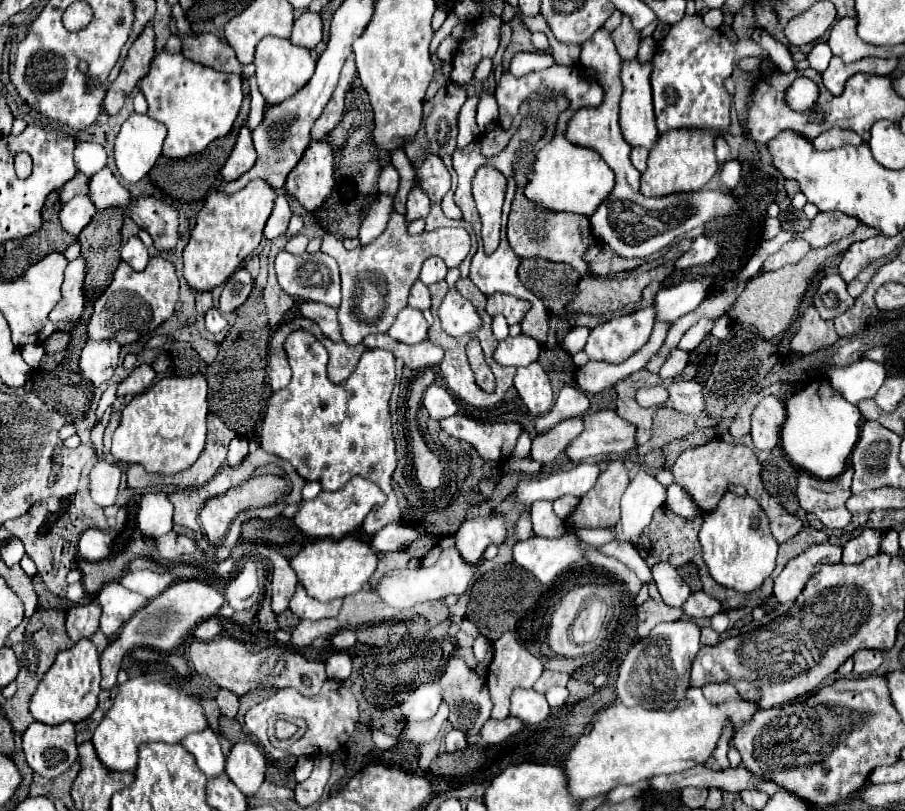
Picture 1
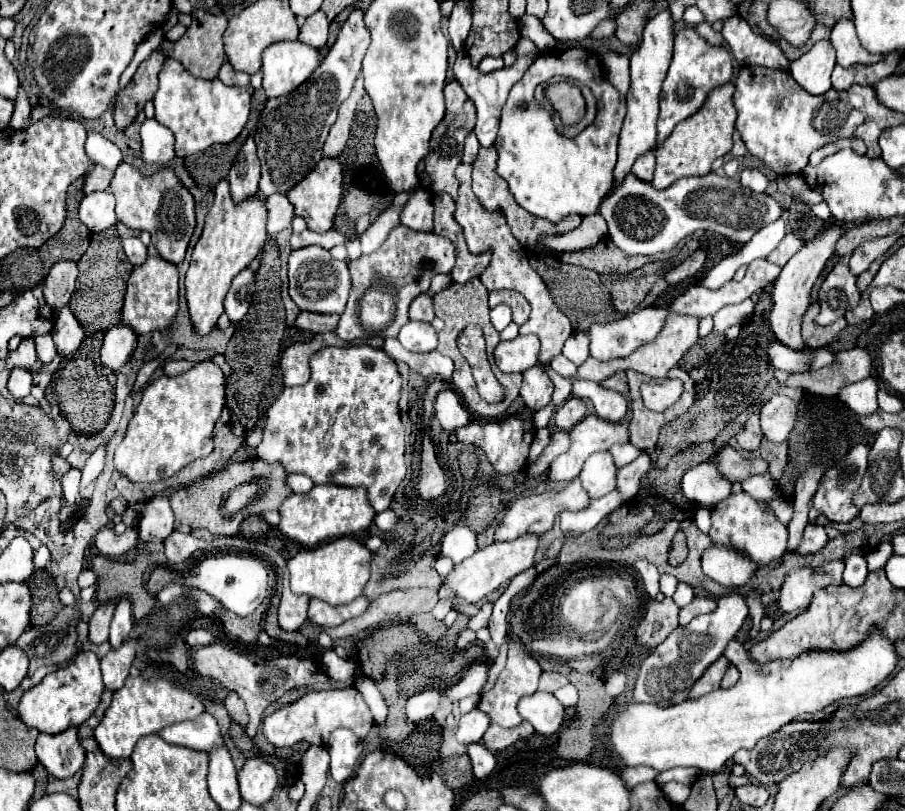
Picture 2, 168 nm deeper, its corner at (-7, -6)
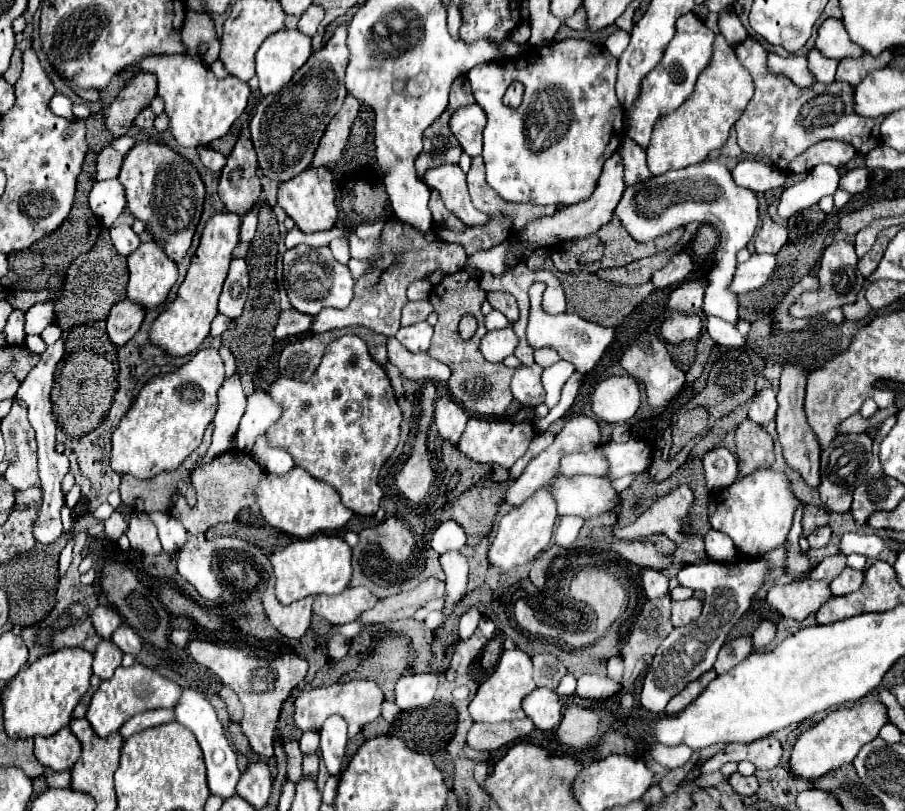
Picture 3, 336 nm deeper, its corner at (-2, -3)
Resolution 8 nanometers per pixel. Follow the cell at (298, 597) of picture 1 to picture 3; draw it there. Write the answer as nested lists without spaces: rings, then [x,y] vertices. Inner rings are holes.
[[[346,588],[346,592],[338,596],[316,596],[312,612],[330,624],[346,624],[354,622],[358,614],[370,610],[376,602],[378,598],[372,596],[368,588]]]

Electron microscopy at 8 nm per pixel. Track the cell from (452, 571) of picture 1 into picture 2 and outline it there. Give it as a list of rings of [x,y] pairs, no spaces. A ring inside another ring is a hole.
[[[527,533],[515,541],[495,541],[483,549],[477,549],[477,553],[473,553],[469,559],[455,565],[451,575],[443,581],[443,589],[447,587],[447,593],[463,597],[467,603],[479,603],[483,597],[499,589],[503,583],[529,569],[535,561],[537,547],[539,547],[539,537]]]

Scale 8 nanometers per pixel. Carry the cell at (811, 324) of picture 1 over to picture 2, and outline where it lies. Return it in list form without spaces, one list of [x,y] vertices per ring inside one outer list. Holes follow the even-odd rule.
[[[811,301],[809,305],[809,311],[805,311],[803,315],[803,321],[801,321],[801,335],[803,335],[803,341],[809,345],[809,347],[825,347],[827,343],[831,343],[835,339],[835,335],[847,327],[847,321],[845,319],[837,319],[835,323],[827,325],[827,327],[817,327],[813,323],[815,315],[819,313],[819,303],[817,301]]]

